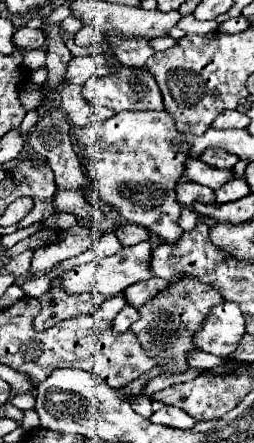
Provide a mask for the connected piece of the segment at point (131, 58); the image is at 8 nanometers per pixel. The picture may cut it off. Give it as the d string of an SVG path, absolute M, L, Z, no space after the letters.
M104 33L108 37L108 43L114 45L114 55L122 65L142 69L146 65L146 59L154 55L154 49L148 45L148 39L118 39L112 33Z

